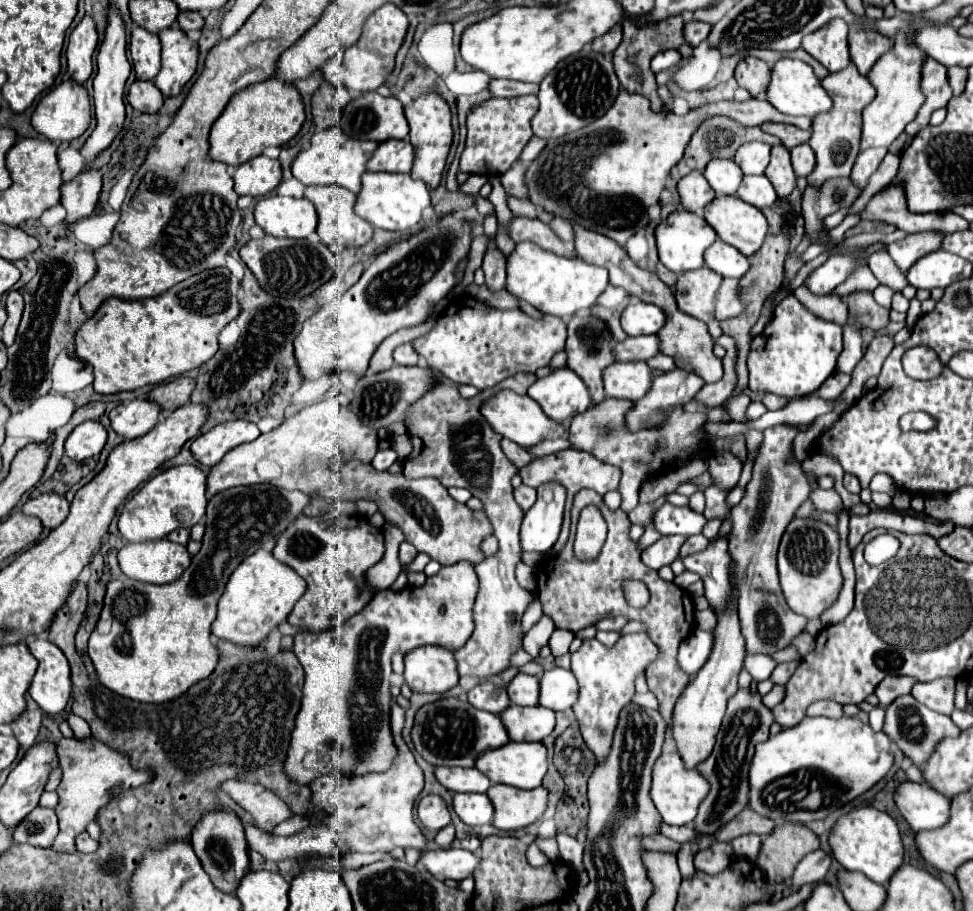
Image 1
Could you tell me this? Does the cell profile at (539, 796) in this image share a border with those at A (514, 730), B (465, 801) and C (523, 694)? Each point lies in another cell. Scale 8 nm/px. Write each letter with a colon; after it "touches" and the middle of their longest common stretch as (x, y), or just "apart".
A: apart
B: touches (492, 806)
C: apart

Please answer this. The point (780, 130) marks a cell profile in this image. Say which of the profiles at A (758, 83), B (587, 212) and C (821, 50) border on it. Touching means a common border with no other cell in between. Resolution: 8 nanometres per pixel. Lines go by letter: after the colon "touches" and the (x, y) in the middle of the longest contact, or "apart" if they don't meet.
A: apart
B: touches (786, 123)
C: apart

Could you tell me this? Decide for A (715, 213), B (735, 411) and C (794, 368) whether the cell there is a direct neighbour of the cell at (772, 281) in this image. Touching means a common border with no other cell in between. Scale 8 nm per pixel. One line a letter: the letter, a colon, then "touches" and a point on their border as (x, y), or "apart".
A: touches (760, 246)
B: touches (737, 394)
C: touches (746, 363)

